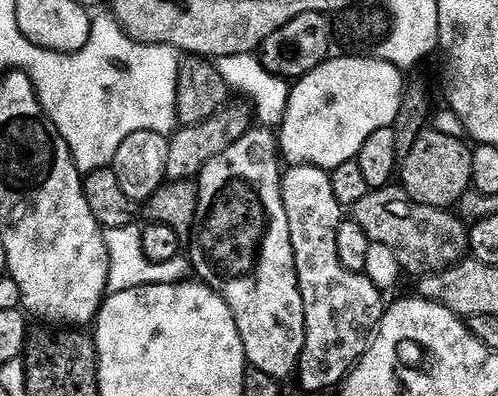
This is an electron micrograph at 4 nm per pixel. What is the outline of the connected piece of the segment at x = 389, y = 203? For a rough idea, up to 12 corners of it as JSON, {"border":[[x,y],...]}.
{"border":[[375,187],[353,206],[368,242],[404,274],[458,265],[454,212]]}

